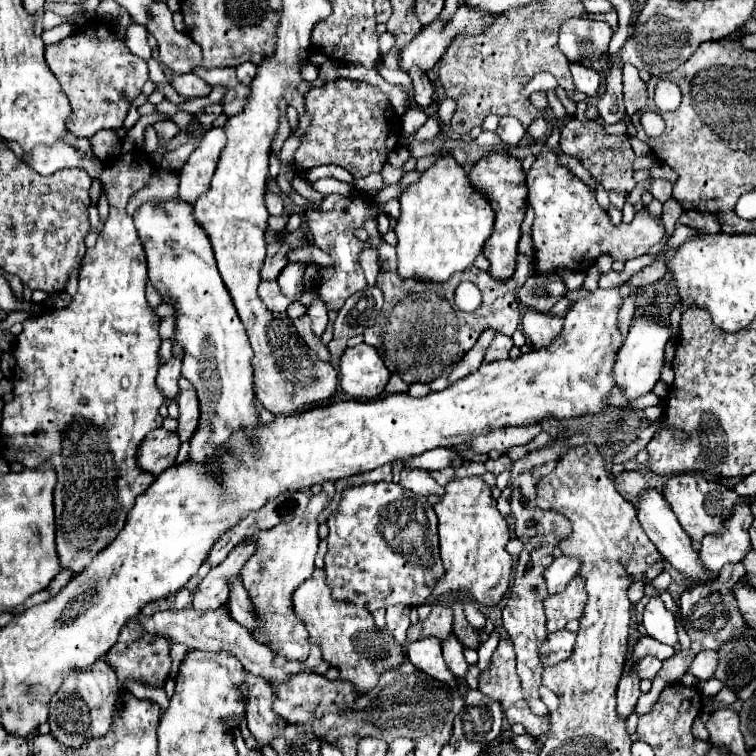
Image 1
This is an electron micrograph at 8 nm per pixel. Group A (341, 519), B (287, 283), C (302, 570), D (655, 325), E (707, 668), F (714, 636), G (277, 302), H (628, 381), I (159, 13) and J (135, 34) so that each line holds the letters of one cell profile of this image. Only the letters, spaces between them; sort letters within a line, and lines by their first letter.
A
B
C
D H
E
F
G
I
J

